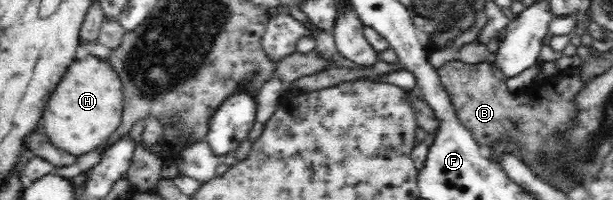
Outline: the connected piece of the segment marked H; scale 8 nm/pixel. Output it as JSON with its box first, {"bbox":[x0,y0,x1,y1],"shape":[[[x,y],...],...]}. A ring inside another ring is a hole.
{"bbox":[41,55,123,156],"shape":[[[87,55],[69,66],[43,110],[41,124],[57,148],[79,156],[95,150],[117,130],[121,124],[121,110],[123,90],[117,72],[109,61]]]}

